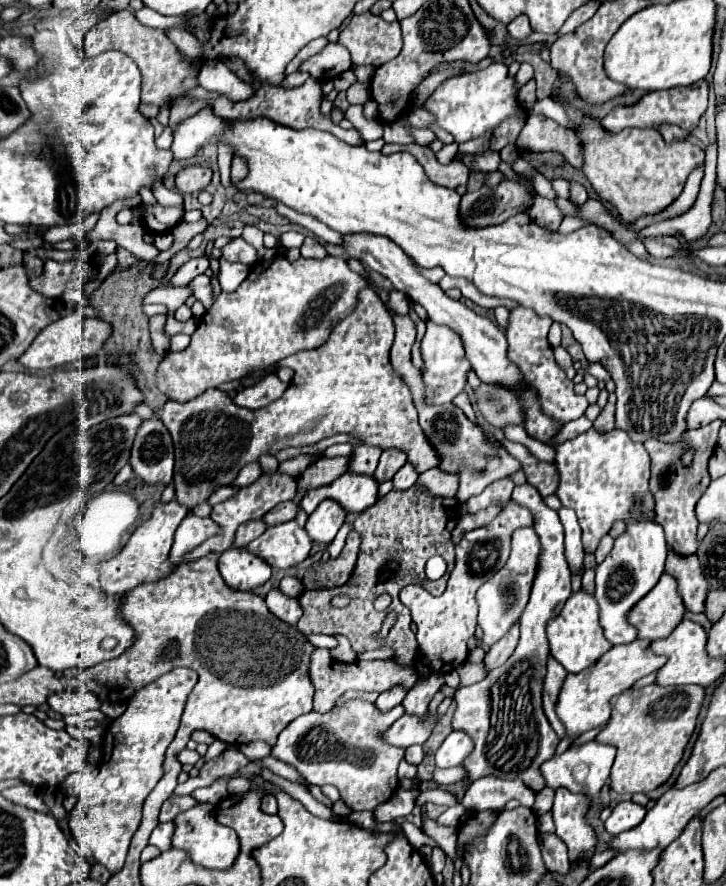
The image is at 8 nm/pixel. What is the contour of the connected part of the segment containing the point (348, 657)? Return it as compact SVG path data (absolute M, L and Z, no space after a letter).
M337 636L337 640L339 640L339 646L331 650L331 656L333 656L335 660L339 660L339 662L355 662L357 654L353 652L349 640L347 640L347 638L341 638L341 636Z

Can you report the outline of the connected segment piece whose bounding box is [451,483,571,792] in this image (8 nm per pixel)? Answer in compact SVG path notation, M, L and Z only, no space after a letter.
M529 483L515 486L511 499L533 512L533 528L539 534L543 546L531 598L519 622L521 640L513 656L503 666L491 670L481 682L455 692L457 710L453 714L451 728L473 738L473 752L463 760L463 768L467 770L465 780L473 782L491 774L503 780L521 780L527 788L539 792L545 788L539 766L547 758L553 758L559 744L559 738L541 706L543 678L547 674L549 658L545 626L551 618L555 618L555 614L559 614L571 596L571 572L563 556L563 526L557 512L543 504L541 494Z

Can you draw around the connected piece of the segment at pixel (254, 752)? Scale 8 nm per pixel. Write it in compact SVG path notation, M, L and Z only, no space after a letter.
M257 741L240 746L241 752L251 760L262 759L271 754L271 746L266 742Z

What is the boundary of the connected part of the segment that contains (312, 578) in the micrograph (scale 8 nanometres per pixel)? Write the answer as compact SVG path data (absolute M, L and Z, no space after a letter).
M351 530L349 536L347 536L347 542L345 542L345 548L337 558L313 564L305 572L305 576L303 576L305 590L321 590L321 588L343 586L349 580L349 576L355 568L359 546L361 546L361 536L359 536L359 532Z

